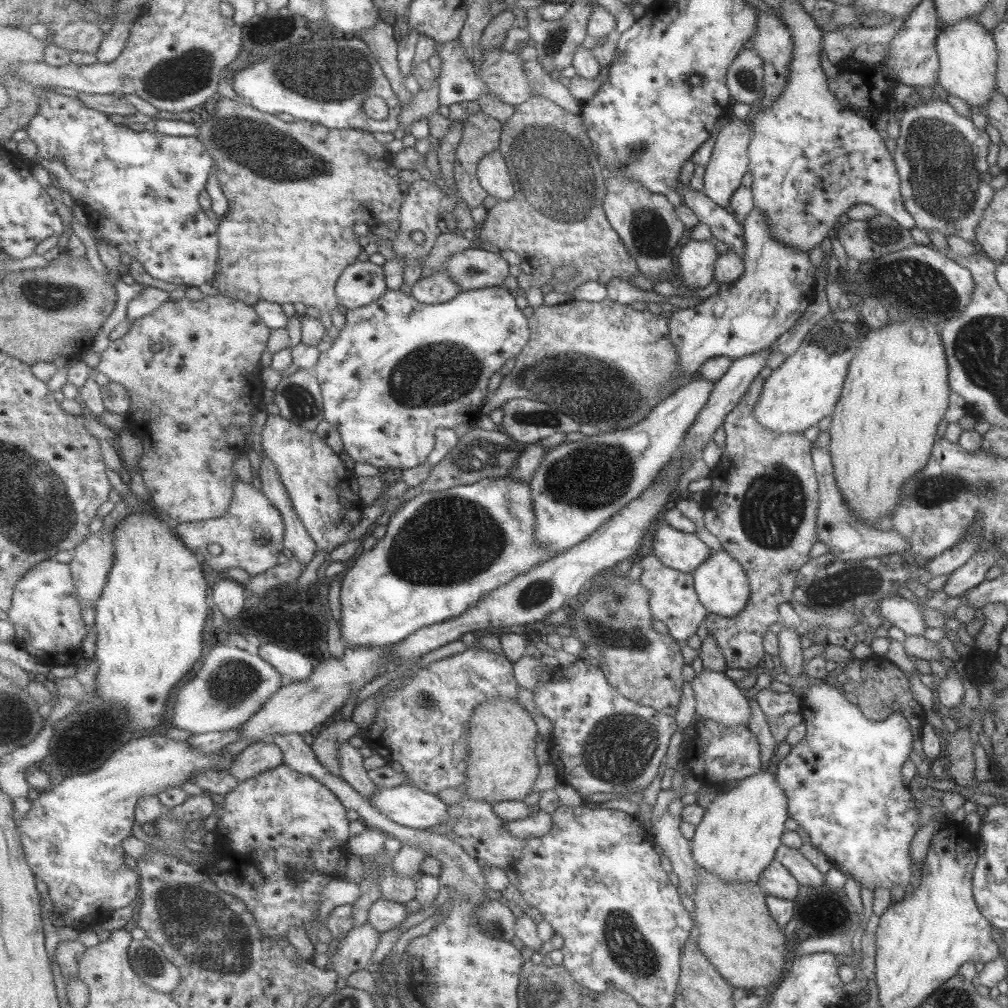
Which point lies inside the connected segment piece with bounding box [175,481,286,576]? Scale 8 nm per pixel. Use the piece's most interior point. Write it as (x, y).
(252, 534)

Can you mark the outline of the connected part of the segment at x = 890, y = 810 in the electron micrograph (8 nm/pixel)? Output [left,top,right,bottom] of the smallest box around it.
[775,680,920,891]

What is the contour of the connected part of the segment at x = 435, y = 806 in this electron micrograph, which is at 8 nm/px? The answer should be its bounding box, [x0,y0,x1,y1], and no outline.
[369,783,450,828]

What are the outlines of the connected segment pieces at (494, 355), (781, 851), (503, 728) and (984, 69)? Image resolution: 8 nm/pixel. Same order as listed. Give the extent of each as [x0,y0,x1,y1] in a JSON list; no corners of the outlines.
[[314,286,532,469],[774,846,824,888],[465,700,542,805],[935,19,997,107]]

